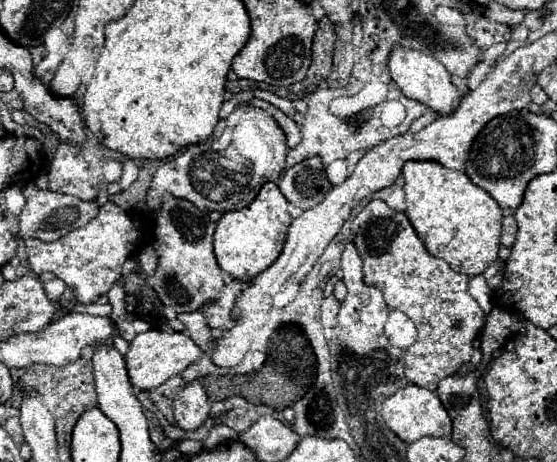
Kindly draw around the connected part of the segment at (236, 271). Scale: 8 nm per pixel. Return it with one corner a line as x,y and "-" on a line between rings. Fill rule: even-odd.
267,182
249,206
241,210
225,212
221,216
221,220
217,222
217,230
215,230
215,256
217,256
219,266
233,280
249,282
253,280
253,276
257,276
267,266
271,266
275,258
279,258
285,236
287,236
287,228
291,224
291,214
287,206
289,202
279,192
275,182

